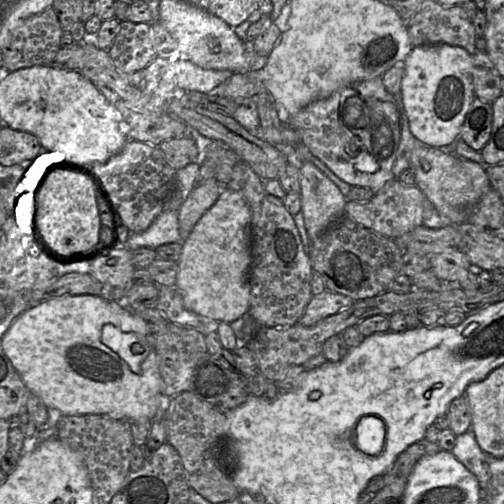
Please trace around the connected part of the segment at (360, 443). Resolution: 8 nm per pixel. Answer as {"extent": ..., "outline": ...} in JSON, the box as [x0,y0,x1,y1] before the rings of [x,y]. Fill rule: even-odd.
{"extent":[354,416,386,455],"outline":[[[363,416],[355,426],[354,444],[368,455],[378,455],[384,447],[386,427],[378,416]]]}

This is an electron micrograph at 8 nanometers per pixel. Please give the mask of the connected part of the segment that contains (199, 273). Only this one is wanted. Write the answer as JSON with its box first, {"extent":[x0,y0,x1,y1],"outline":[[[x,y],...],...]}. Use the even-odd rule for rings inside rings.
{"extent":[176,186,252,323],"outline":[[[224,186],[221,193],[215,203],[200,217],[200,219],[194,225],[192,231],[188,237],[182,241],[182,250],[180,254],[178,264],[178,273],[176,277],[176,287],[182,294],[183,303],[185,308],[198,314],[203,320],[206,321],[218,321],[231,323],[242,316],[248,315],[250,307],[250,282],[249,272],[252,262],[252,251],[251,251],[251,210],[250,207],[243,197],[243,195],[235,190],[229,189]]]}

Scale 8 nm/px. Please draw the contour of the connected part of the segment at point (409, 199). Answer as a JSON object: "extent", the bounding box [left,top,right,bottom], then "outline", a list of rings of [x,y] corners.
{"extent":[344,179,428,240],"outline":[[[393,179],[366,202],[346,199],[344,214],[361,226],[389,239],[396,240],[403,234],[423,225],[425,202],[428,202],[428,200],[416,185],[405,186]]]}

